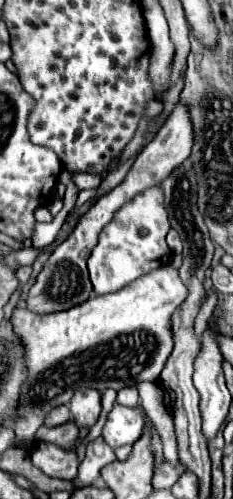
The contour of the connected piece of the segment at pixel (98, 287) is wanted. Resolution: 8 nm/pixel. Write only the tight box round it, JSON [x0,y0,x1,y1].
[87,186,171,294]

